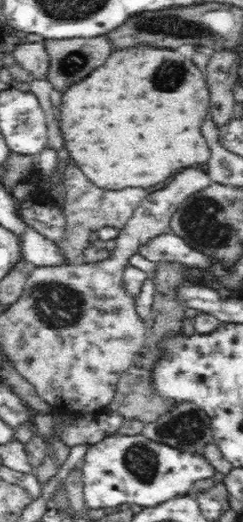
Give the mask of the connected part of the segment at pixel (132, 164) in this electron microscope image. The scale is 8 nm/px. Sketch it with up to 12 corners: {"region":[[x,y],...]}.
{"region":[[116,52],[60,90],[66,152],[100,190],[204,166],[204,70]]}

